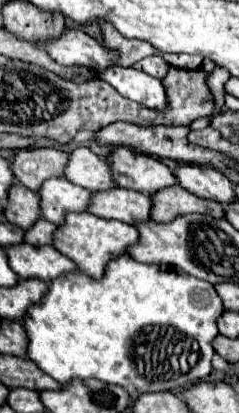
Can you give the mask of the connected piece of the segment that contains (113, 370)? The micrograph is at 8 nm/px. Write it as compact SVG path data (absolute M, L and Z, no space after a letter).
M122 255L108 263L104 279L96 281L80 271L54 279L44 301L32 305L22 323L30 339L28 357L60 385L74 379L100 379L120 387L134 387L138 393L178 393L210 375L212 341L218 335L216 323L222 313L222 299L214 285L158 265L136 263L130 255Z

